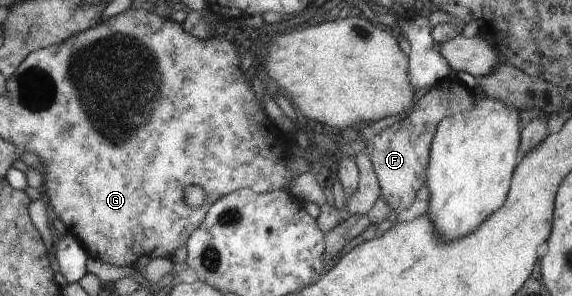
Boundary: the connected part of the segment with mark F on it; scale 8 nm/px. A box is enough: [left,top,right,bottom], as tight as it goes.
[365,77,474,213]

